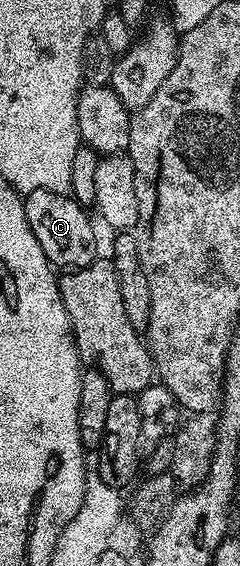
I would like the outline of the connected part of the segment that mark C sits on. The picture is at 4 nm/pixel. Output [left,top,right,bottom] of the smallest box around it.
[24,190,99,270]

